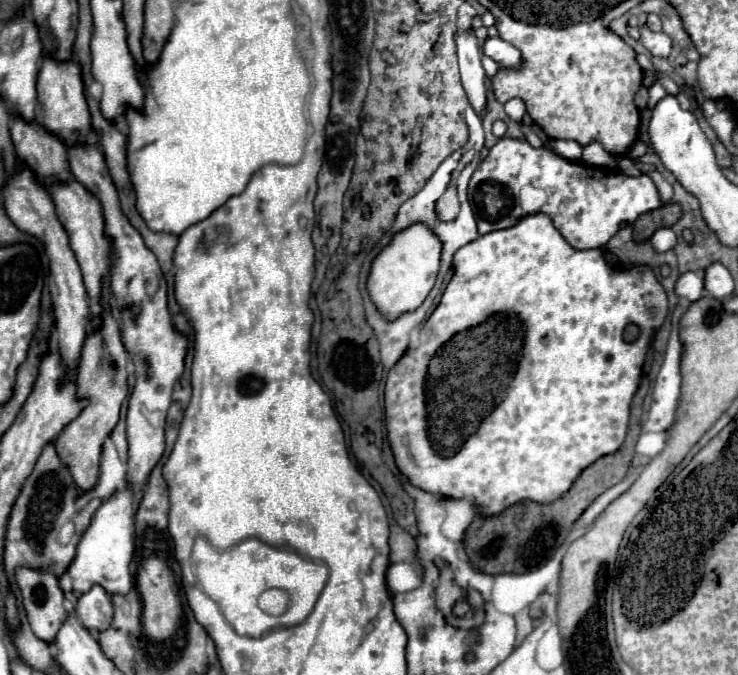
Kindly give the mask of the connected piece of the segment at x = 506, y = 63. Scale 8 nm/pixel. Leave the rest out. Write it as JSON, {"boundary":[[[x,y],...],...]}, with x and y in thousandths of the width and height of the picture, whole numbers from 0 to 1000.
{"boundary":[[[661,55],[659,58],[656,81],[667,84],[680,102],[705,102],[710,96],[707,79],[696,67],[680,61],[678,55]]]}

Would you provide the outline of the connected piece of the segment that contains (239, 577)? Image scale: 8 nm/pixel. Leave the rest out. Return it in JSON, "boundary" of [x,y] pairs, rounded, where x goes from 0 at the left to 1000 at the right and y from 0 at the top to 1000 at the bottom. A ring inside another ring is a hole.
{"boundary":[[[268,796],[266,807],[260,807],[257,828],[263,852],[268,855],[274,873],[295,890],[295,899],[301,902],[306,920],[320,932],[320,938],[336,944],[355,944],[369,932],[407,926],[407,920],[412,920],[417,908],[425,902],[425,893],[434,884],[444,858],[444,840],[439,834],[415,828],[393,813],[360,807],[350,799],[333,799],[314,813],[298,816],[290,813],[279,801],[279,796]],[[369,870],[388,873],[393,879],[393,902],[379,914],[366,914],[355,908],[355,902],[347,893],[347,881],[355,881],[360,873]]]}

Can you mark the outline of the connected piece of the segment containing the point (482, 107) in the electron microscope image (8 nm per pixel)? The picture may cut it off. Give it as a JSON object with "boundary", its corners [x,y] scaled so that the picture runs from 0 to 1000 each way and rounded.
{"boundary":[[[640,46],[621,49],[618,52],[618,70],[621,70],[621,93],[623,93],[623,111],[626,111],[626,129],[637,147],[637,156],[648,167],[648,173],[656,173],[661,164],[661,147],[659,147],[659,108],[653,102],[653,76],[648,70],[648,58]]]}

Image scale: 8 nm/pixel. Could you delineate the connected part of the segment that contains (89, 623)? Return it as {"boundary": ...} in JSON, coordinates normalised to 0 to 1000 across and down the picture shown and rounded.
{"boundary":[[[125,867],[122,876],[111,879],[103,896],[103,911],[117,932],[141,935],[152,923],[152,893],[149,879],[136,867]]]}

